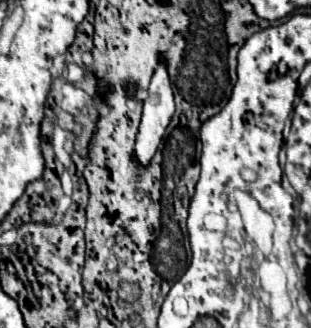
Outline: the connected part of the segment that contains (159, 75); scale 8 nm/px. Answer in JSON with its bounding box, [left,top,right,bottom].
[132,64,174,166]

